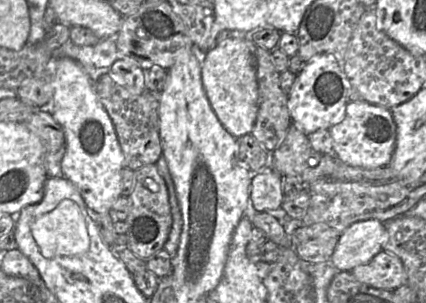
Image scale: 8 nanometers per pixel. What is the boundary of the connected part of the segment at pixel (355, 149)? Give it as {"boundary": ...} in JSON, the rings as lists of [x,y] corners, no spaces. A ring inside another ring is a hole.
{"boundary":[[[349,101],[344,118],[329,128],[333,154],[341,162],[365,169],[388,166],[396,144],[396,124],[391,109],[365,101]]]}

